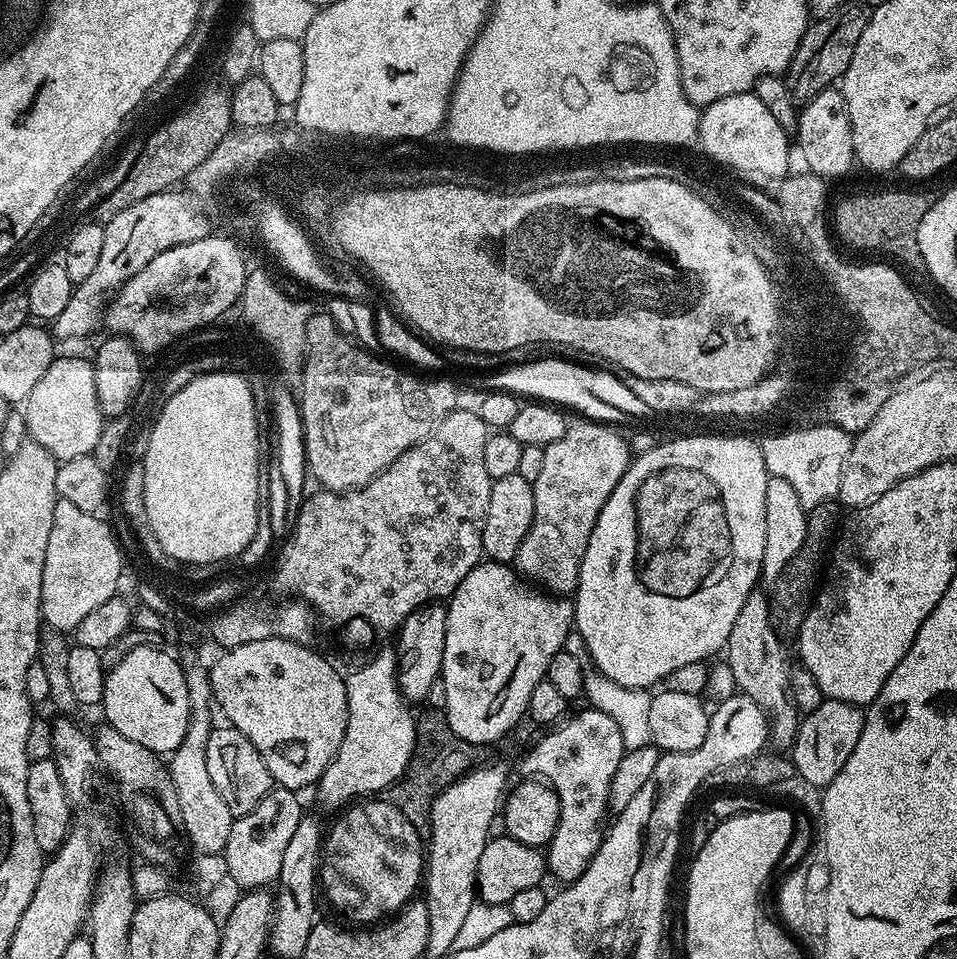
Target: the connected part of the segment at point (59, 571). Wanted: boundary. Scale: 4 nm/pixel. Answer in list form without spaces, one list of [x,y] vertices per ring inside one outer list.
[[[57,499],[54,506],[46,562],[42,566],[40,615],[49,629],[61,634],[71,633],[90,610],[98,610],[102,602],[117,595],[124,560],[111,526],[100,518],[97,513],[78,510],[78,506],[62,499]]]

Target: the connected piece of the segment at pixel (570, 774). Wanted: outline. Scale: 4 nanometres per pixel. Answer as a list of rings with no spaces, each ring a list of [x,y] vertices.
[[[591,706],[585,709],[545,731],[548,733],[529,750],[524,760],[523,775],[543,780],[558,794],[560,817],[554,838],[546,846],[546,872],[549,877],[561,880],[559,883],[564,886],[575,882],[586,866],[590,866],[594,854],[598,854],[610,816],[610,784],[626,751],[622,732],[613,718]]]

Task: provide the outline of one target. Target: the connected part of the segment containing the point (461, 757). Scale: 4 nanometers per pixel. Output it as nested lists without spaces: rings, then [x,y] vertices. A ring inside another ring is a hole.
[[[439,707],[436,708],[415,717],[416,745],[403,775],[412,786],[408,786],[408,810],[405,816],[411,826],[419,830],[429,827],[432,804],[438,794],[471,771],[470,761],[475,755],[474,744],[458,738],[458,734],[454,734],[454,730],[448,725],[447,715]]]

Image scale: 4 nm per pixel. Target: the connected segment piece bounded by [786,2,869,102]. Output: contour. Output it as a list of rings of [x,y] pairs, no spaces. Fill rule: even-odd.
[[[848,2],[829,16],[821,16],[817,22],[809,23],[786,73],[788,93],[792,95],[793,101],[813,100],[819,92],[833,87],[843,77],[844,71],[850,66],[854,46],[858,46],[858,38],[862,38],[862,30],[866,30],[868,17],[866,8],[864,12],[862,5]]]

